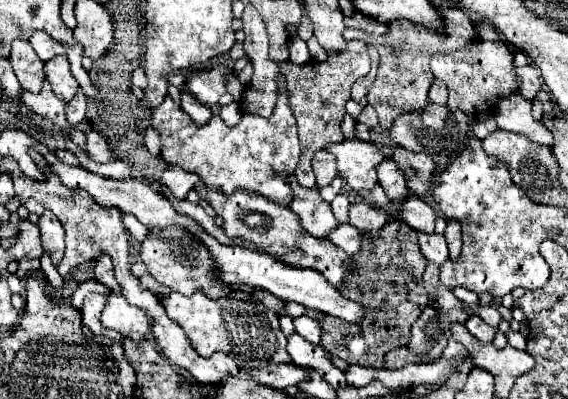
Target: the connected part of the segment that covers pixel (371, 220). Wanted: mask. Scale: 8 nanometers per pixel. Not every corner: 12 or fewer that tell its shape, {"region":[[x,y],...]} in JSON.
{"region":[[364,202],[350,206],[350,224],[362,232],[380,230],[388,214]]}

